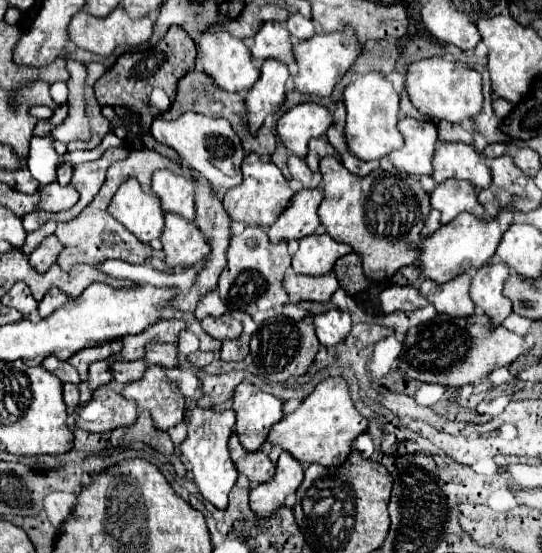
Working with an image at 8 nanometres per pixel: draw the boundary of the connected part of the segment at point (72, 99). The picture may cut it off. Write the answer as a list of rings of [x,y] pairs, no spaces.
[[[66,61],[66,67],[70,71],[70,79],[66,81],[68,85],[68,117],[50,131],[50,137],[54,141],[70,143],[74,139],[88,141],[90,139],[90,125],[86,117],[86,107],[84,107],[84,81],[86,81],[86,67],[80,61]]]

